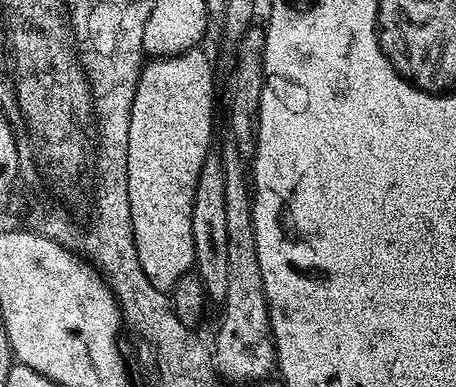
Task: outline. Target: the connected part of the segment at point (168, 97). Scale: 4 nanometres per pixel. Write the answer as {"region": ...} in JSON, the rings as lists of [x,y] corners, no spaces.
{"region":[[[202,47],[178,56],[151,58],[142,65],[133,98],[128,136],[128,196],[141,270],[153,286],[170,290],[195,263],[193,194],[201,166],[213,150],[215,72]]]}

